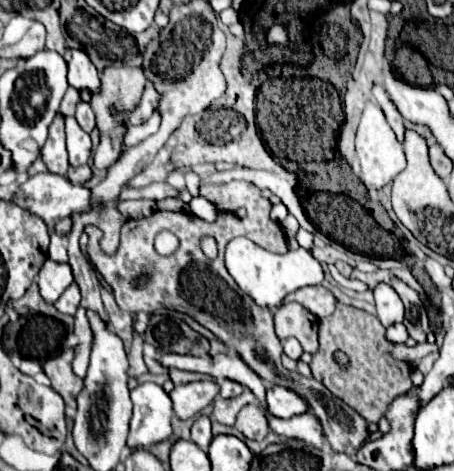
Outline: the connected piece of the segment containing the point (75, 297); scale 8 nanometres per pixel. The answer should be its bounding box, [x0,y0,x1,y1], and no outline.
[54,283,80,315]

